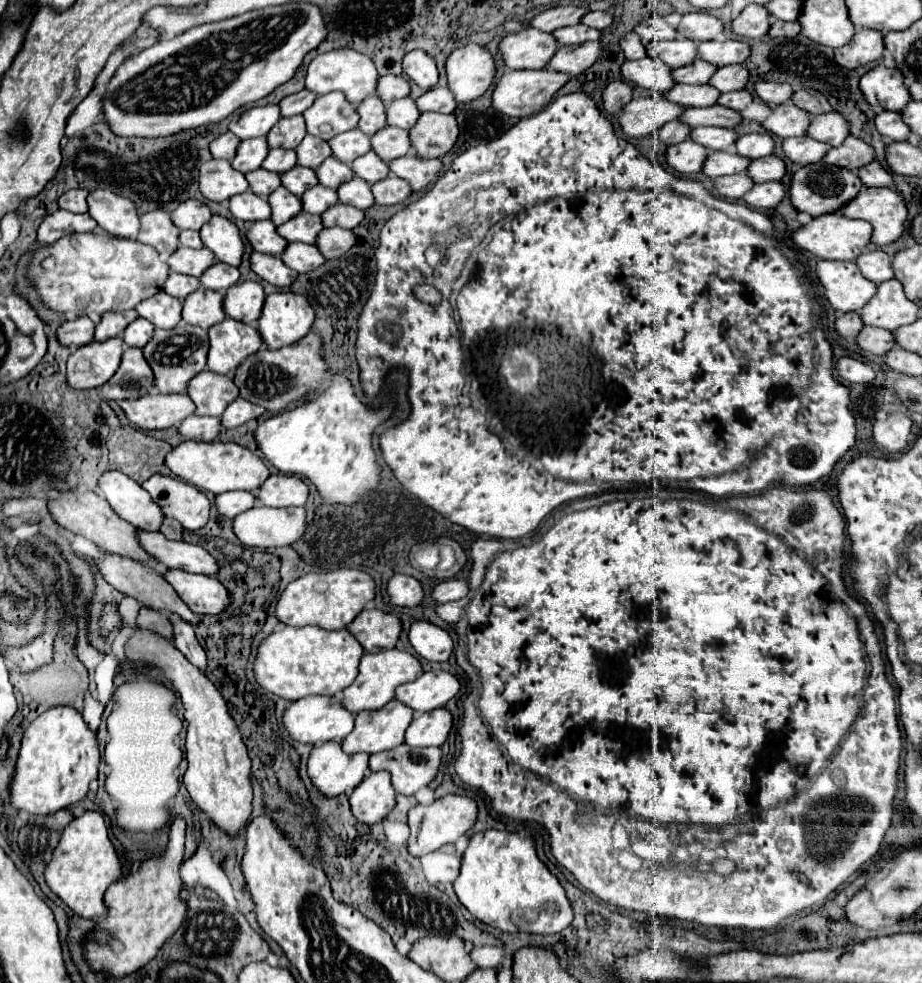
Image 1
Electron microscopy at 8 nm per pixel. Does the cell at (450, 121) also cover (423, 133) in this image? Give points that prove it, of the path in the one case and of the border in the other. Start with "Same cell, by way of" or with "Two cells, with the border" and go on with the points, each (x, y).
Same cell, by way of (435, 127)

